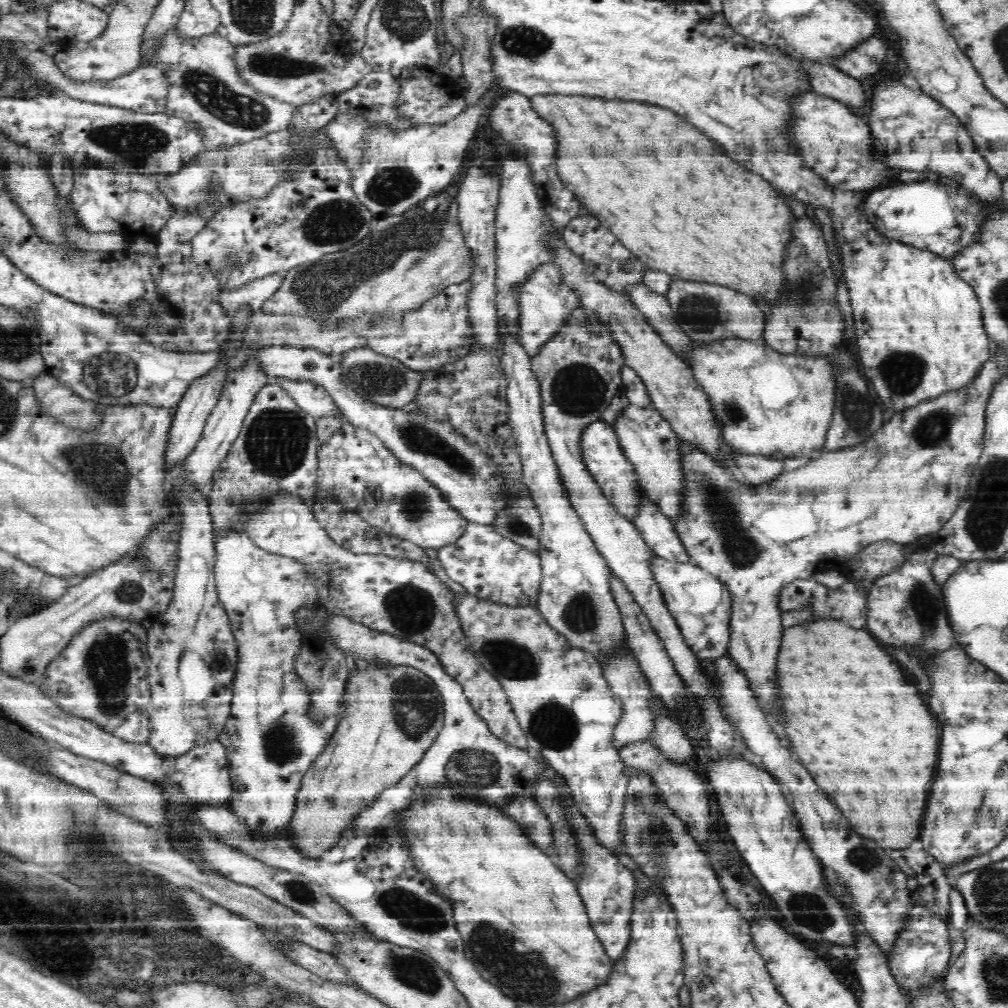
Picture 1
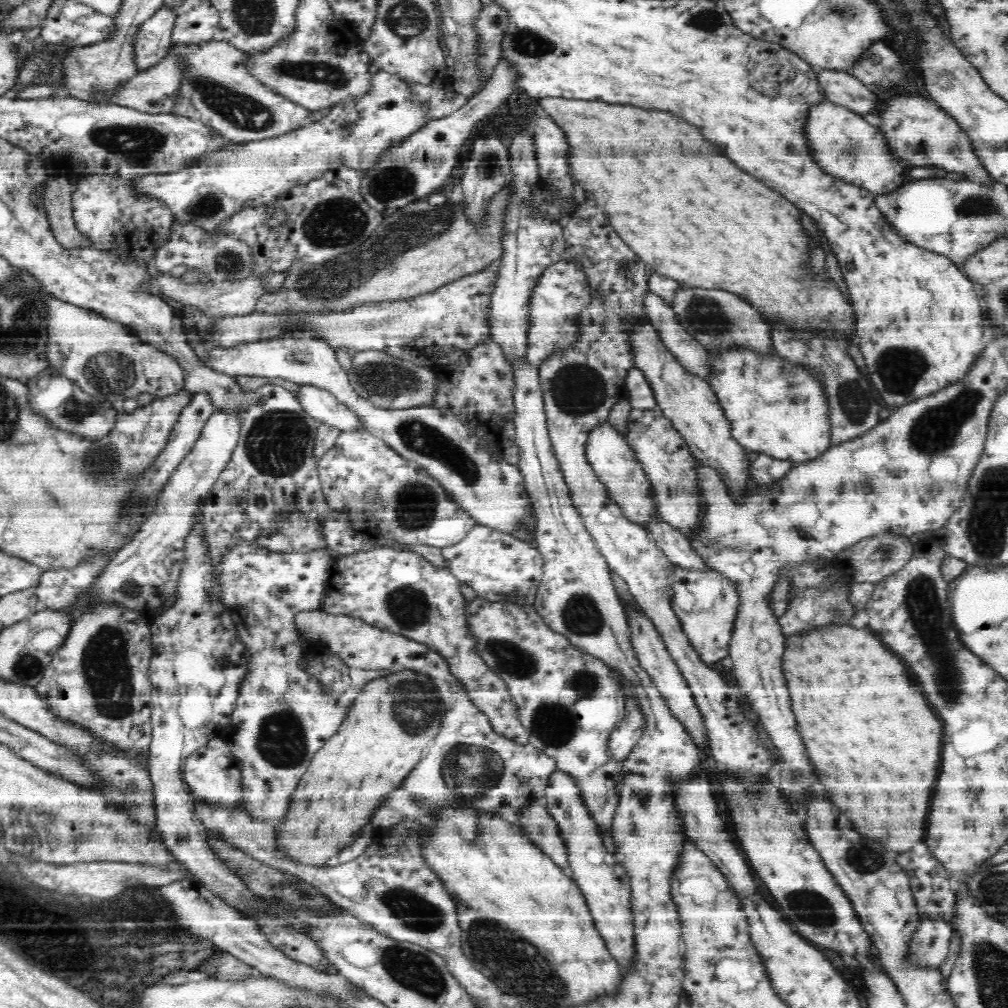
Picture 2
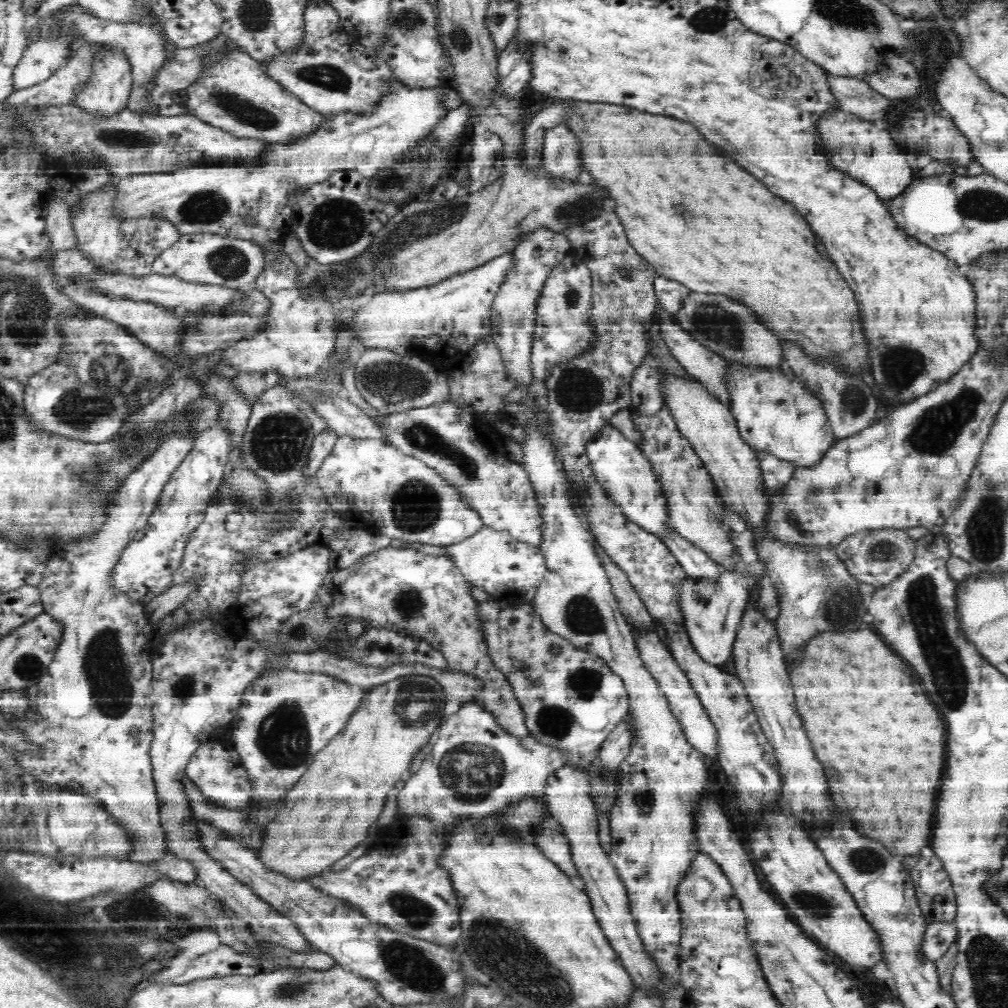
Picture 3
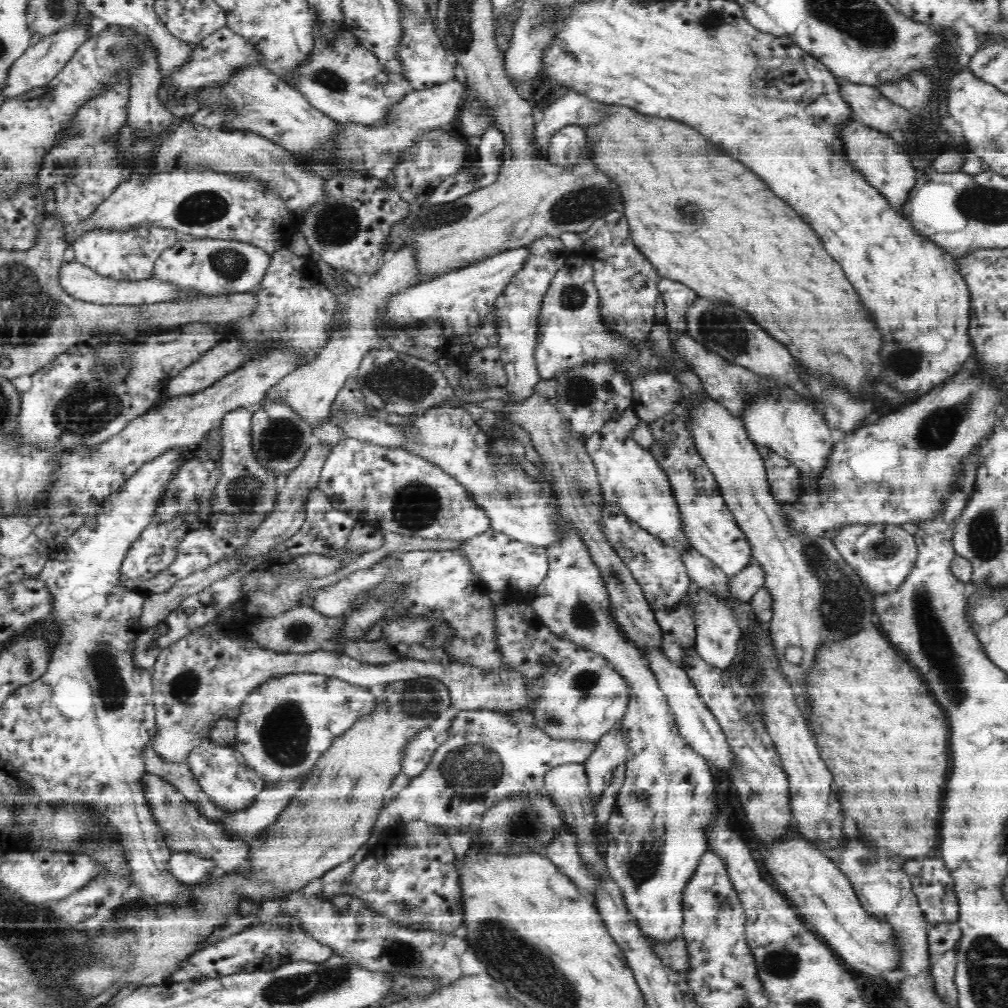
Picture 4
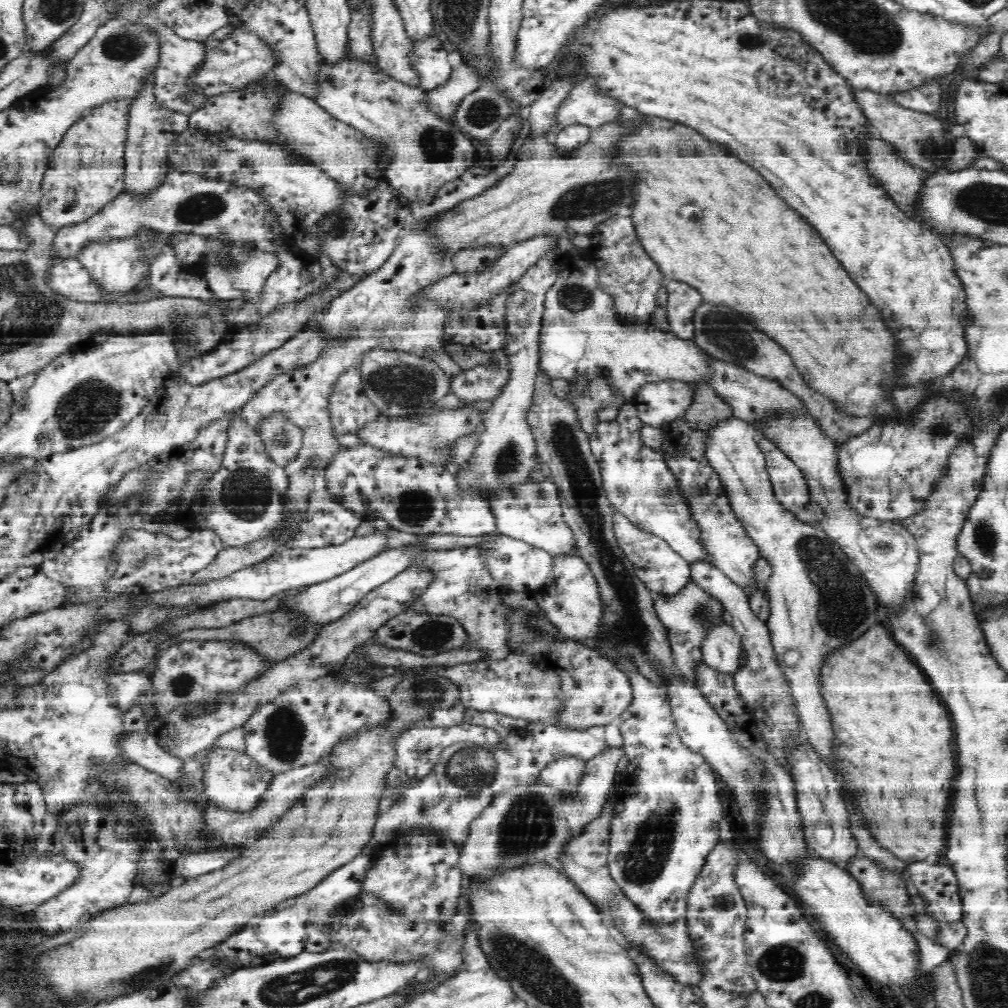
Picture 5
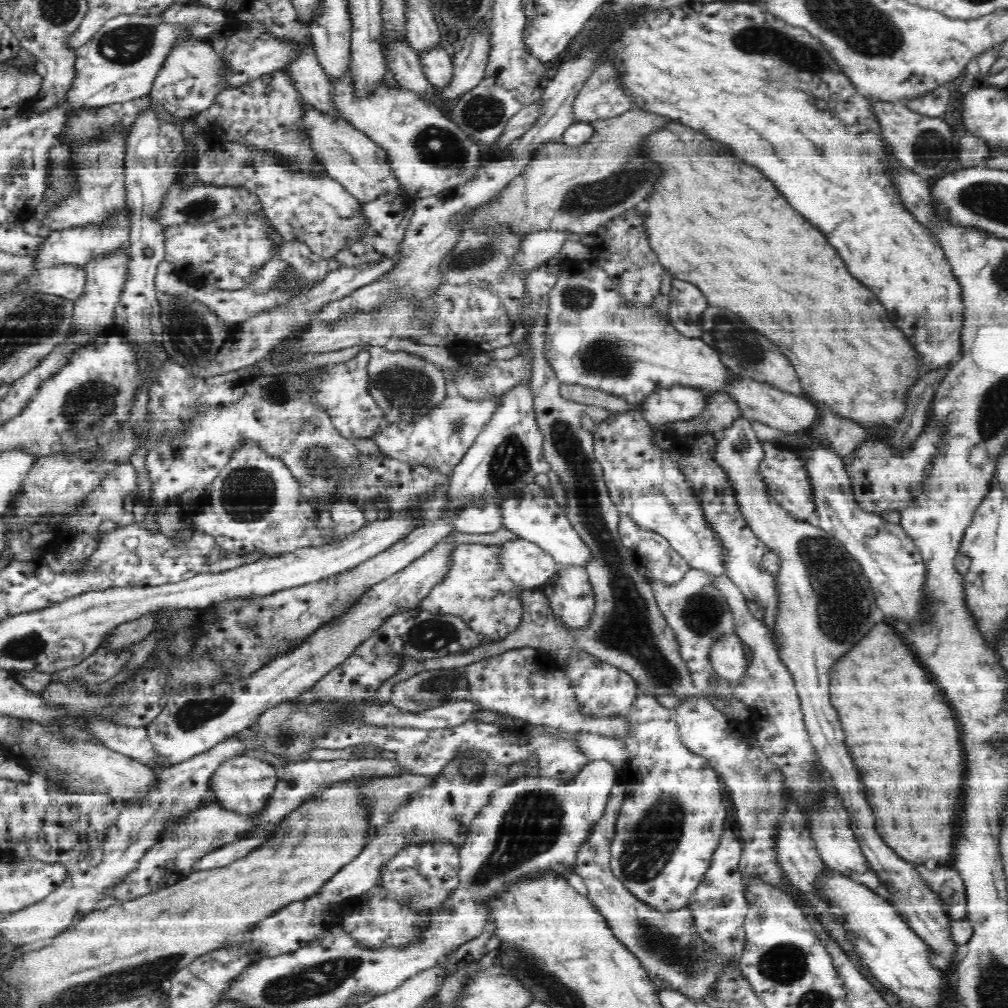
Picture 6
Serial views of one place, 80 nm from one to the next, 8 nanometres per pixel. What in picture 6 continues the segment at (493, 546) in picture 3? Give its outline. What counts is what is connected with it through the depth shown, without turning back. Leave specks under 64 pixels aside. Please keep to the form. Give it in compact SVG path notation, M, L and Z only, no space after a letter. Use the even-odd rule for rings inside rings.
M513 540L503 546L505 570L522 586L537 588L558 568L550 554L529 540Z

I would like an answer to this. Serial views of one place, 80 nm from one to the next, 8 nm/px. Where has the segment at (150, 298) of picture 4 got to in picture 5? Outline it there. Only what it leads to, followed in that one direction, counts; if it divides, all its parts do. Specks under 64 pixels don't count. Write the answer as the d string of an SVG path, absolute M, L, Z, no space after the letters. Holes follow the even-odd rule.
M78 259L55 261L45 275L45 282L51 292L72 301L94 303L101 300L101 292Z

